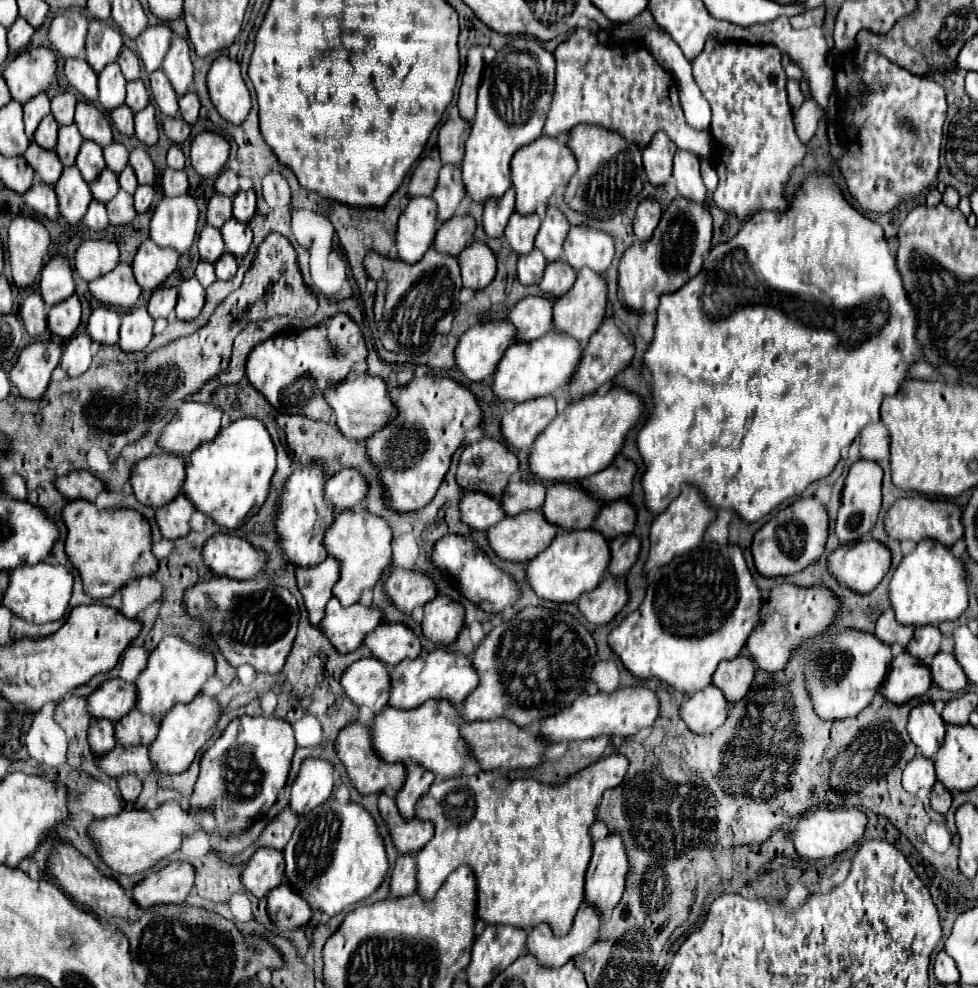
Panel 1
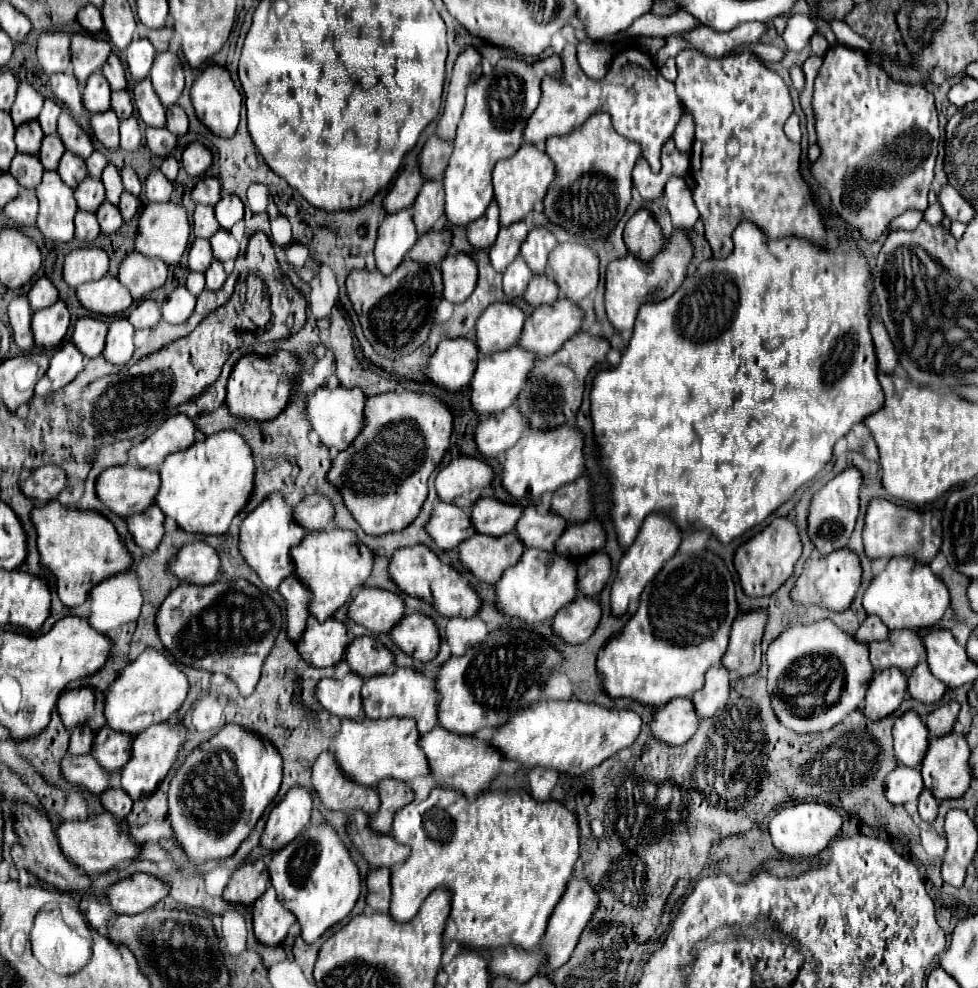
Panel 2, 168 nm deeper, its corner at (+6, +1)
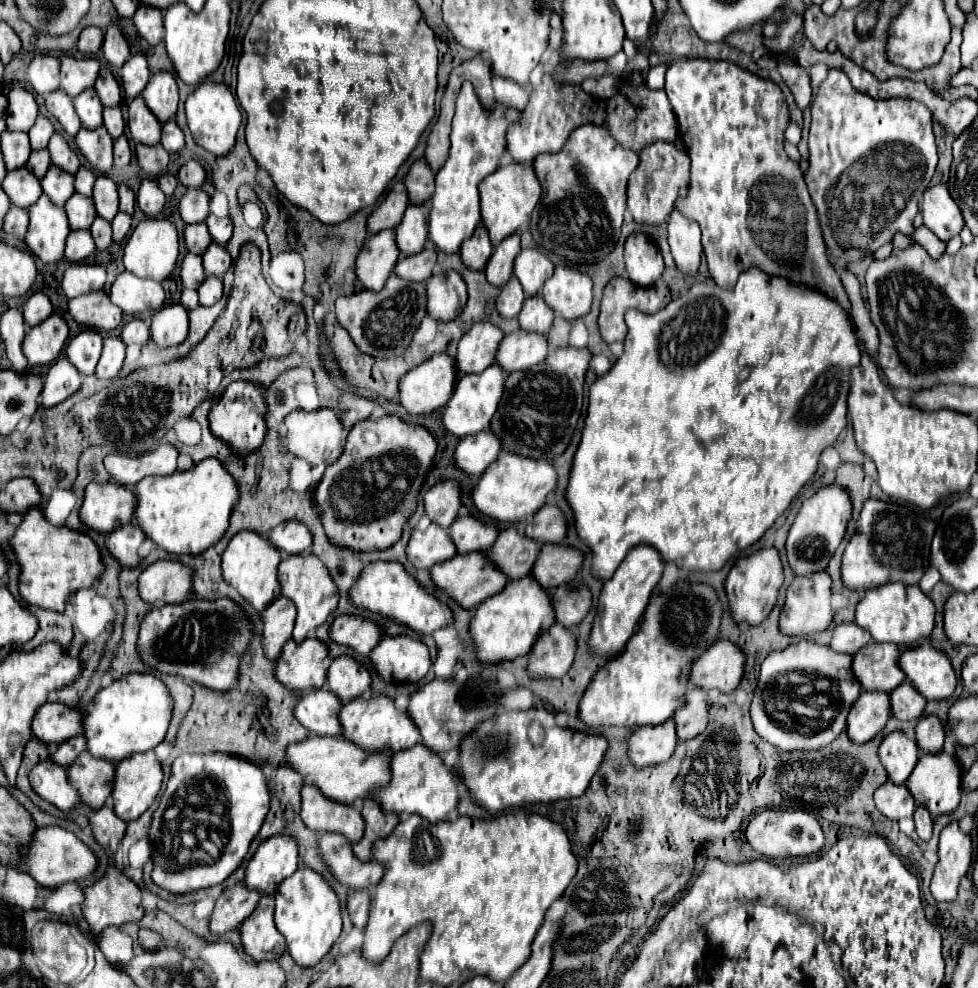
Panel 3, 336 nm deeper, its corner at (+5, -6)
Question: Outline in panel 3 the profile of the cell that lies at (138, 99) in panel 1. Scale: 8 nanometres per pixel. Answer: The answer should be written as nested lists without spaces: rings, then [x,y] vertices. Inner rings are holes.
[[[120,106],[116,108],[104,108],[104,128],[110,132],[112,138],[118,138],[124,134],[124,120],[122,120],[122,110]]]

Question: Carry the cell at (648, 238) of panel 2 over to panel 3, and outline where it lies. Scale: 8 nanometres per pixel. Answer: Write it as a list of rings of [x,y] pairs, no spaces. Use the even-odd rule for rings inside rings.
[[[632,234],[626,240],[624,262],[626,262],[626,272],[628,272],[630,282],[638,284],[642,288],[654,286],[656,280],[664,272],[662,254],[646,238],[646,234]]]

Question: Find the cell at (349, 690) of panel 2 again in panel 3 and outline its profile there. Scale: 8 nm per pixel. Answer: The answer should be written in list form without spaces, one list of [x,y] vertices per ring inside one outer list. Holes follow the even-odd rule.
[[[314,690],[300,694],[294,706],[294,718],[318,736],[340,736],[342,726],[338,724],[338,712],[342,702],[328,690]]]

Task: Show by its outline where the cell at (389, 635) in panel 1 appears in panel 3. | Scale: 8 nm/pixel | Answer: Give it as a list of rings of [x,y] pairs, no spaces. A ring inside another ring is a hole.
[[[340,656],[332,660],[326,674],[326,682],[330,692],[334,692],[340,702],[348,702],[362,696],[362,692],[370,688],[372,678],[370,672],[364,666],[360,666],[354,658]]]

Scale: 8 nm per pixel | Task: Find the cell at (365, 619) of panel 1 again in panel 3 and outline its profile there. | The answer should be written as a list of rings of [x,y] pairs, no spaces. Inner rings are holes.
[[[308,638],[300,644],[296,644],[294,640],[288,640],[282,646],[282,652],[274,664],[274,678],[290,688],[292,692],[304,692],[304,690],[318,690],[322,688],[322,684],[326,682],[326,670],[328,670],[328,648],[326,644],[322,644],[316,638]]]

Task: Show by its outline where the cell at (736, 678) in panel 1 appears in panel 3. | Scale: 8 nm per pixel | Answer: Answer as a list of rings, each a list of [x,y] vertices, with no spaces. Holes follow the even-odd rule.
[[[688,688],[686,704],[674,712],[674,724],[678,732],[678,740],[690,740],[698,736],[708,724],[708,706],[706,706],[706,690]]]

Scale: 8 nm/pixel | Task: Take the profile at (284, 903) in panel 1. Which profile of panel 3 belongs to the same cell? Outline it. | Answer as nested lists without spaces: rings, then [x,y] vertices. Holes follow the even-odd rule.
[[[274,896],[262,898],[252,916],[240,926],[240,944],[256,962],[278,960],[286,952],[286,942],[274,928]]]

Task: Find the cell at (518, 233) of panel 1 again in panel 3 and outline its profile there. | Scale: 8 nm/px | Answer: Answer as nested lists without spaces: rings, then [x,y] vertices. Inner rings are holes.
[[[512,234],[506,240],[502,240],[498,246],[494,246],[492,256],[484,268],[486,280],[492,286],[504,286],[510,280],[512,274],[512,266],[514,266],[514,258],[520,252],[520,236]]]

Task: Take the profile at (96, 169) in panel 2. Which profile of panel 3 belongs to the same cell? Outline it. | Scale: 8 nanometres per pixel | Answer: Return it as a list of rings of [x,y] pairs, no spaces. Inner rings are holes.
[[[82,166],[76,174],[74,174],[74,190],[82,196],[92,196],[92,186],[94,186],[94,172],[88,170],[86,166]]]

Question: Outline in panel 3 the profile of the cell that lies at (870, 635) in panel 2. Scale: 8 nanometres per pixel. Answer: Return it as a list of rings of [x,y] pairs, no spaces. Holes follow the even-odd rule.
[[[846,622],[846,624],[838,624],[834,628],[832,640],[830,640],[830,648],[834,652],[842,652],[842,654],[854,656],[854,652],[864,648],[870,640],[872,640],[870,632],[866,632],[864,628],[858,628],[852,622]]]

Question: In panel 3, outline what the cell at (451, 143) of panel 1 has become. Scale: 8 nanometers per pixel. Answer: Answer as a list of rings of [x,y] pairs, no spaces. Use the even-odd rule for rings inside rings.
[[[420,158],[412,164],[410,172],[404,178],[408,196],[410,196],[410,204],[424,204],[430,200],[432,192],[434,192],[434,172],[428,168],[426,160]]]

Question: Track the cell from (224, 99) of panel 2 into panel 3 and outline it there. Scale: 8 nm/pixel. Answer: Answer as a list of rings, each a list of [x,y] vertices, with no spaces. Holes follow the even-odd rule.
[[[202,82],[186,100],[186,122],[196,144],[212,152],[214,156],[224,156],[234,148],[234,140],[236,140],[236,132],[242,122],[242,114],[236,104],[236,98],[232,96],[226,84]]]

